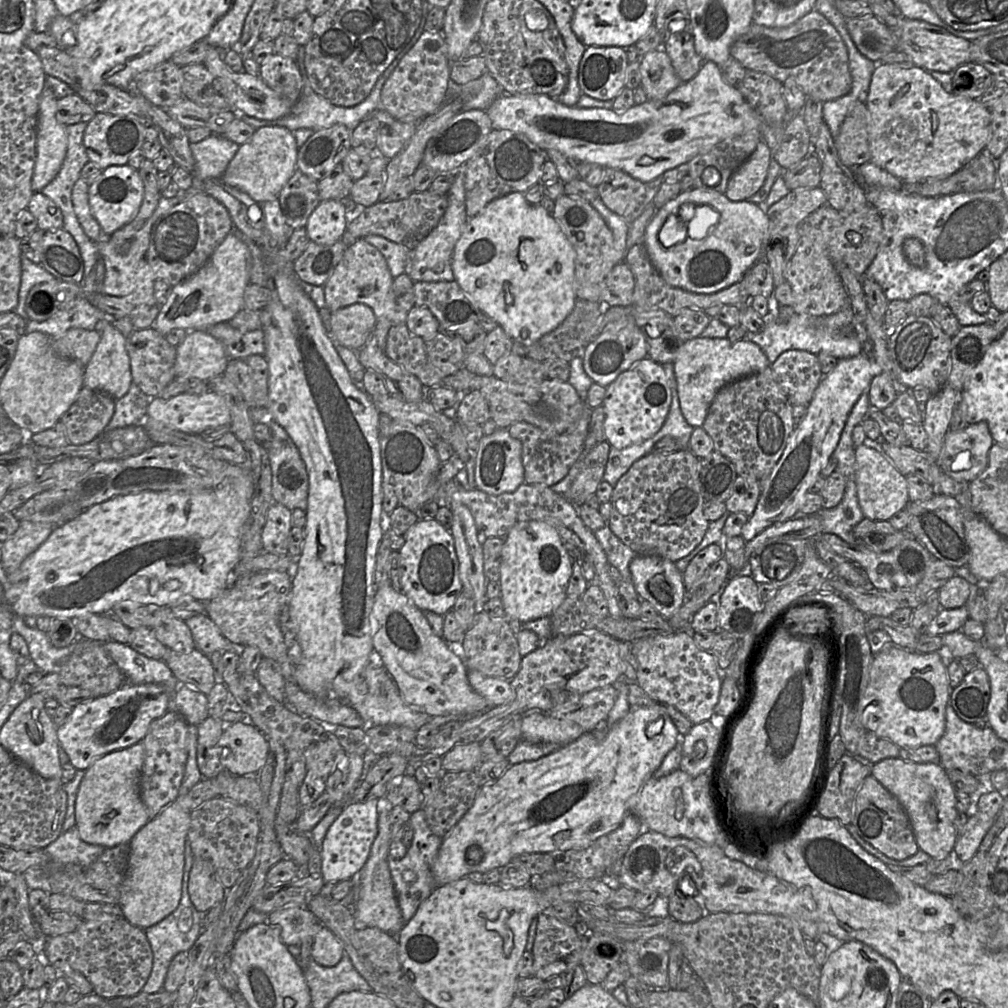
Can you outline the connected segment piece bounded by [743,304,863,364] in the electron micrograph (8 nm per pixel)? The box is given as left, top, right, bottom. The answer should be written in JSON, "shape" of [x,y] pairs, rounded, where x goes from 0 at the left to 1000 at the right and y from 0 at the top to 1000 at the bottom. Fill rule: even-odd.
{"shape":[[[844,303],[819,313],[806,313],[787,310],[781,318],[762,315],[759,325],[753,330],[741,329],[737,336],[751,341],[761,353],[764,361],[779,348],[798,347],[812,353],[819,350],[830,356],[847,354],[856,349],[856,342],[846,329],[846,308]]]}

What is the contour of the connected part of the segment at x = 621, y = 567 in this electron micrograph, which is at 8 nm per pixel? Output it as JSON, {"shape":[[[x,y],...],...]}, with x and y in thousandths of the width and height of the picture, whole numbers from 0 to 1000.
{"shape":[[[603,521],[593,525],[589,531],[597,542],[603,558],[612,563],[621,577],[627,577],[624,561],[633,550],[621,542],[604,524]]]}

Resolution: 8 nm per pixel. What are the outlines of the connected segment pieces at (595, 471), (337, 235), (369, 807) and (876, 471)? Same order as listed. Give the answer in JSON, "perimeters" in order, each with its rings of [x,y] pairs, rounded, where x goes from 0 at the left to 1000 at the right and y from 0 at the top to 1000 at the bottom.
{"perimeters":[[[[602,438],[591,440],[579,454],[576,465],[565,485],[560,490],[568,502],[577,502],[588,491],[598,476],[606,441]]],[[[319,198],[311,208],[303,224],[308,239],[328,243],[336,239],[343,228],[343,206],[337,198]]],[[[375,793],[348,796],[340,801],[316,841],[319,858],[318,869],[322,876],[348,872],[364,855],[375,825]]],[[[857,440],[848,444],[849,483],[852,503],[865,517],[881,517],[902,499],[899,473],[872,447]]]]}

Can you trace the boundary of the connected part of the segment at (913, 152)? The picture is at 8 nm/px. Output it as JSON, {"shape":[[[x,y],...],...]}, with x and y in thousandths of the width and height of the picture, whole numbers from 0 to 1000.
{"shape":[[[871,63],[864,77],[858,103],[861,108],[863,160],[897,182],[938,177],[978,148],[982,135],[982,108],[968,98],[938,91],[916,67],[907,65],[897,68],[890,63]]]}

